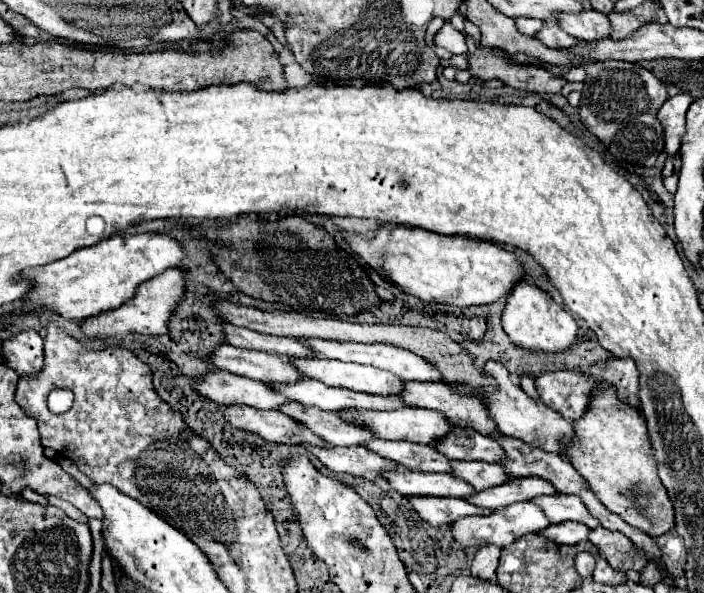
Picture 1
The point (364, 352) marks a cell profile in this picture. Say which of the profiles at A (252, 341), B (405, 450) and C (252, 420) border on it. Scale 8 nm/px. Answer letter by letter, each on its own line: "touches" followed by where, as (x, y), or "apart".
A: touches (308, 346)
B: apart
C: apart

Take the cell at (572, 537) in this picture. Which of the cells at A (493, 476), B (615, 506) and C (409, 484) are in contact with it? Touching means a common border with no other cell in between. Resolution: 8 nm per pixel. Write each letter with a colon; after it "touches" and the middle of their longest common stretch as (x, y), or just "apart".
A: apart
B: apart
C: apart

